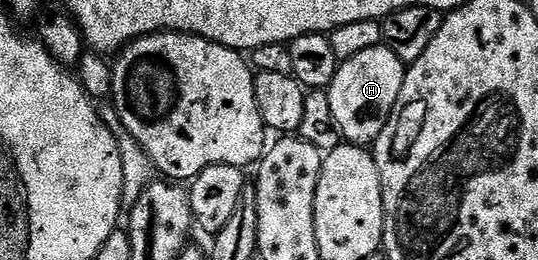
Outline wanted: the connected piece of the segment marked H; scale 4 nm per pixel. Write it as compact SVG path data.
M385 44L376 48L368 48L365 52L352 56L352 60L341 63L329 89L332 91L334 99L332 116L336 116L336 124L347 143L363 148L373 147L380 132L384 132L384 128L396 108L396 100L400 100L400 88L404 88L407 69L407 63L401 62L396 56L396 52L392 52Z

